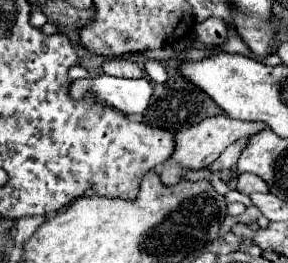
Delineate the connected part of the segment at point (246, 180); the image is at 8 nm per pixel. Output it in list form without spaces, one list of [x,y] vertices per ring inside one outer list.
[[[241,173],[241,175],[237,175],[237,191],[245,193],[245,195],[251,195],[255,191],[269,193],[269,187],[265,185],[265,181],[261,181],[261,177],[249,175],[249,173]]]

